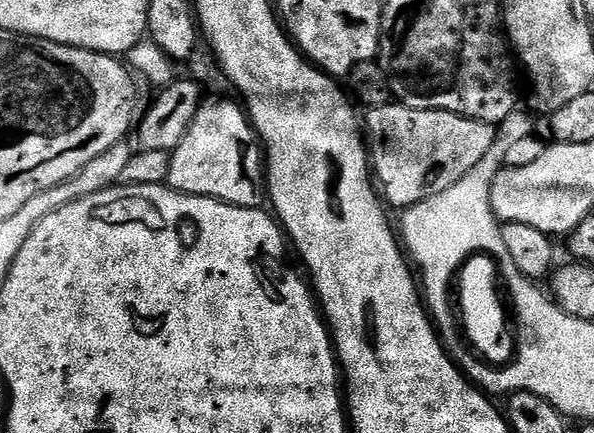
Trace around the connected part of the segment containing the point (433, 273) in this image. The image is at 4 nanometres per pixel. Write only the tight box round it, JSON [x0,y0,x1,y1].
[401,110,536,317]

